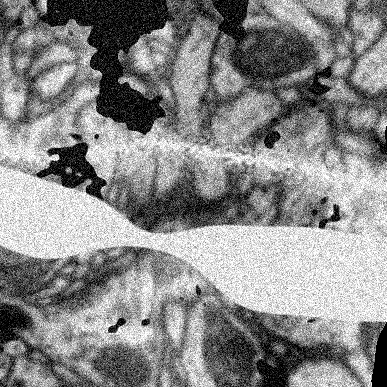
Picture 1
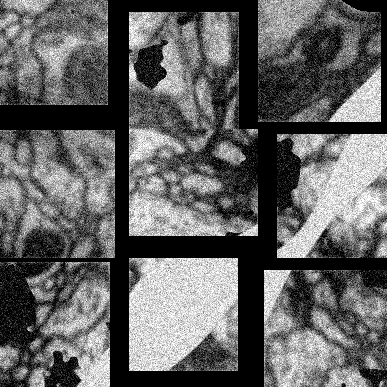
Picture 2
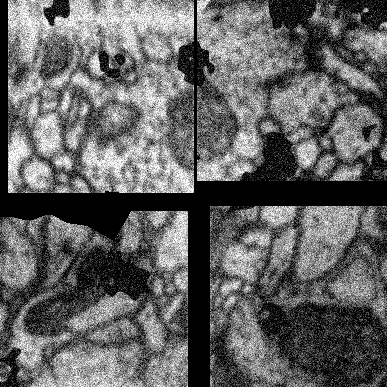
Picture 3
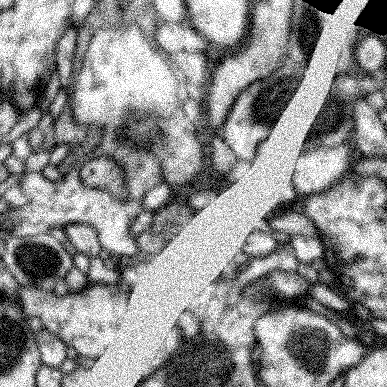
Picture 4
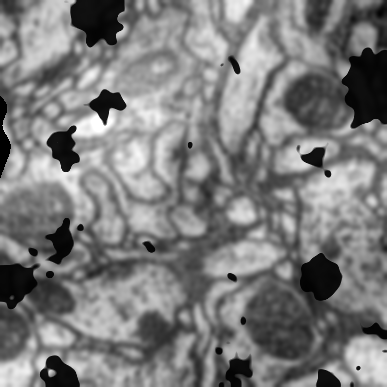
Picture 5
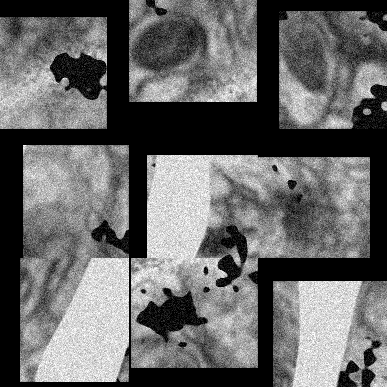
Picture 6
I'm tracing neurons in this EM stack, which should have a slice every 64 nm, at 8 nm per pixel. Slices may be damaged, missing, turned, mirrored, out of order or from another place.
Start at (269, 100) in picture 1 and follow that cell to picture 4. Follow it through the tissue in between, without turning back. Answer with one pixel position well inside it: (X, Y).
(314, 171)

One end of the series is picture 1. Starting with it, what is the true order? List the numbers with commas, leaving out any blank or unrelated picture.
1, 5, 6, 4, 2, 3

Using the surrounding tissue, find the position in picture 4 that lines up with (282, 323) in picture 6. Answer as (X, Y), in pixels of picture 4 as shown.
(43, 213)

